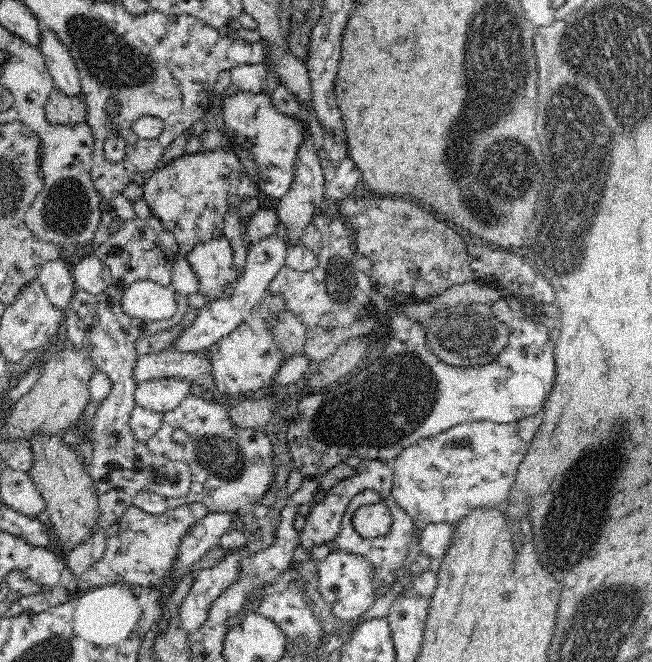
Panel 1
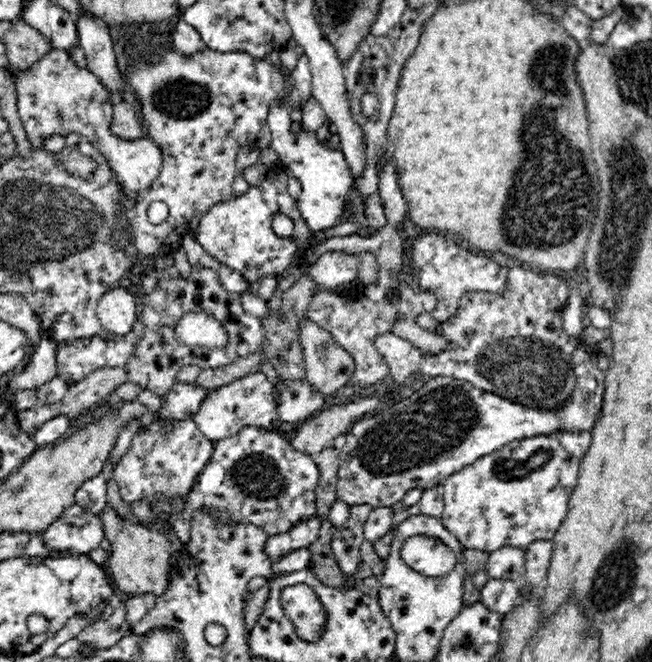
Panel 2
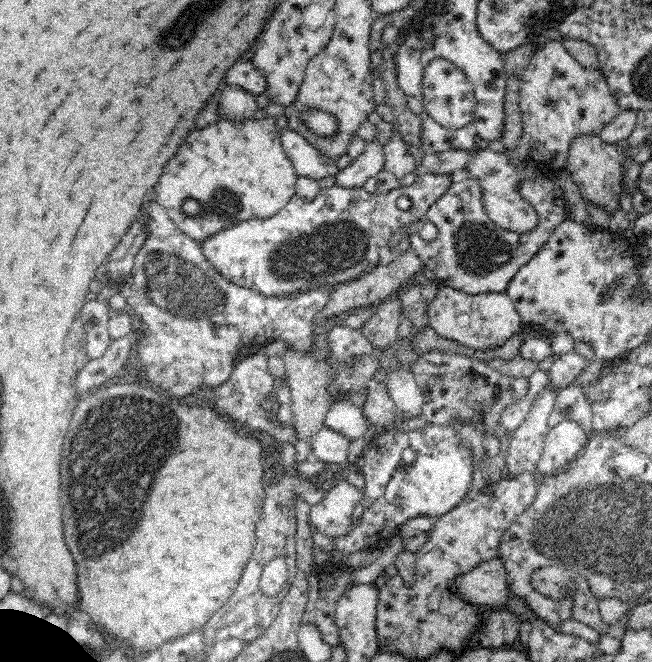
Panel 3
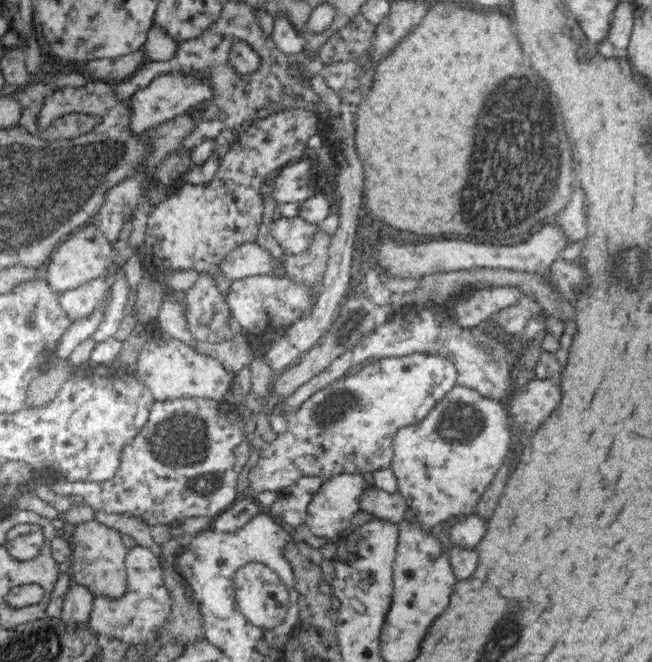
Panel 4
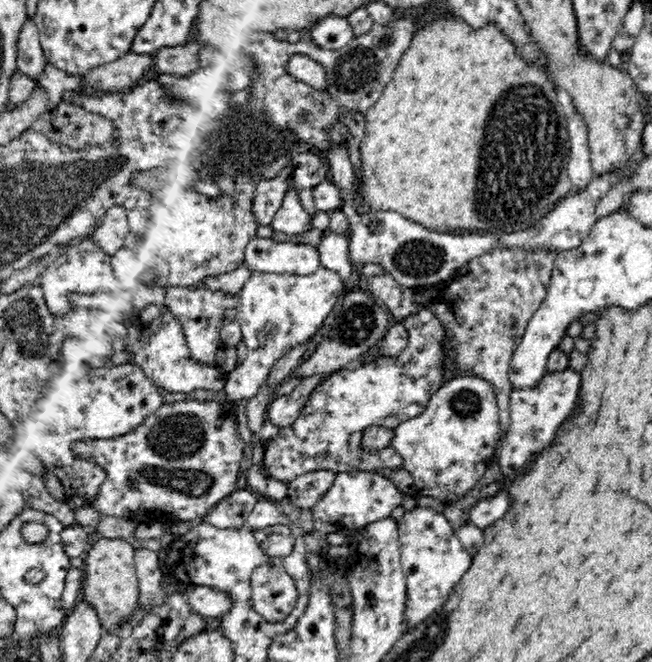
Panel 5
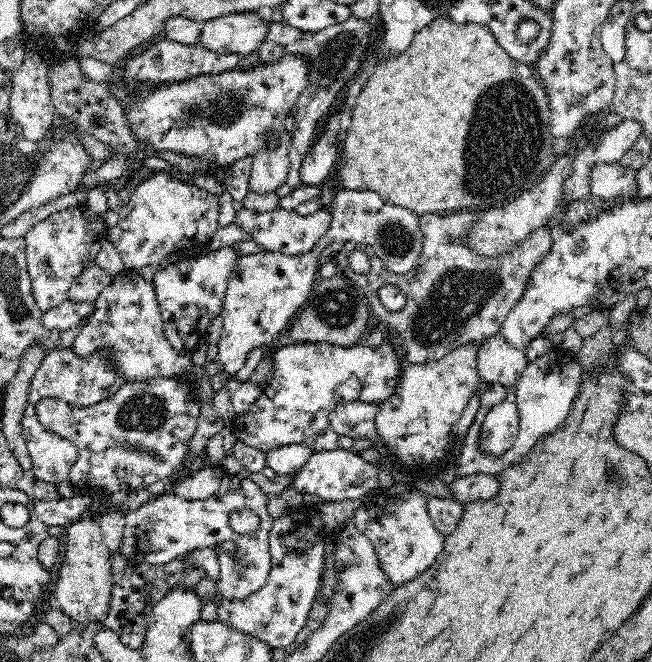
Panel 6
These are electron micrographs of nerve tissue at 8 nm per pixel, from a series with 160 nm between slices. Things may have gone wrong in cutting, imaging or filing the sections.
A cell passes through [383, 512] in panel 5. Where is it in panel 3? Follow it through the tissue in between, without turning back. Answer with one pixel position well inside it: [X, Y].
[354, 175]

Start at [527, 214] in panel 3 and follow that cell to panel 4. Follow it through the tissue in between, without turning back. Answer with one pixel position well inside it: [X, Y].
[139, 618]

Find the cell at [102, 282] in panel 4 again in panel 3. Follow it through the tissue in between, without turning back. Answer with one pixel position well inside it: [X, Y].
[621, 519]

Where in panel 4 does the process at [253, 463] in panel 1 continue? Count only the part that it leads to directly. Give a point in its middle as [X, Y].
[186, 463]

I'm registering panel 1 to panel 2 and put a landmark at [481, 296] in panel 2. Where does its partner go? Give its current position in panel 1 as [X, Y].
[428, 267]

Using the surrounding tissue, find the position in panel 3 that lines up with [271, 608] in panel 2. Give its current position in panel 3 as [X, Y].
[486, 116]

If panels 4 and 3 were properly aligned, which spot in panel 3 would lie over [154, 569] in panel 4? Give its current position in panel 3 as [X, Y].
[538, 128]

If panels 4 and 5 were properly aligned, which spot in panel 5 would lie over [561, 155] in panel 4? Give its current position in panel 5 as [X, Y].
[564, 149]

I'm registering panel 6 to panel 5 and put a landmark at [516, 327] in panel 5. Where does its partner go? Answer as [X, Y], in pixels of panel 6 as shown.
[491, 310]

